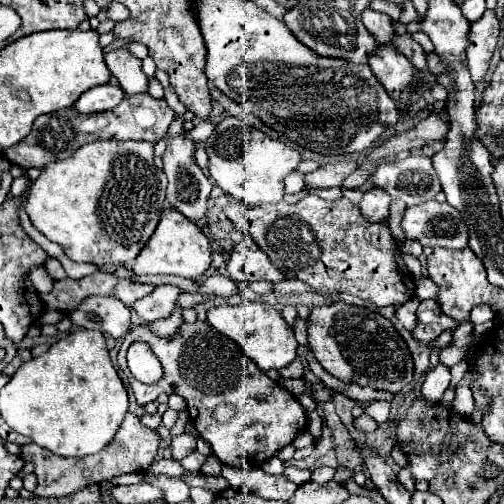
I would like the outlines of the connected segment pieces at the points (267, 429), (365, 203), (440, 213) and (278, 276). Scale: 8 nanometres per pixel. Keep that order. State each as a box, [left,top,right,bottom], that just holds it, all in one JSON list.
[[118,320,308,468],[360,188,392,222],[402,200,468,250],[228,236,286,282]]

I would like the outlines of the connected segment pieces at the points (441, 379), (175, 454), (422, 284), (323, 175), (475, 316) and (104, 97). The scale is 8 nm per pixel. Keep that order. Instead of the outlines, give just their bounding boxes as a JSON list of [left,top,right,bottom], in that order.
[[422,364,450,402],[170,434,196,460],[415,276,438,301],[306,160,358,188],[470,304,494,324],[74,84,124,114]]

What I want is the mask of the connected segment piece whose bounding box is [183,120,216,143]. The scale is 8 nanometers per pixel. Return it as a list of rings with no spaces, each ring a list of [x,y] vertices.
[[[204,120],[199,125],[195,126],[191,131],[184,132],[184,136],[194,140],[194,142],[205,142],[215,129],[215,124],[211,121]]]

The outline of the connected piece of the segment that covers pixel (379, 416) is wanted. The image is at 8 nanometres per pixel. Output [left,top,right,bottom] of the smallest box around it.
[364,400,390,424]

